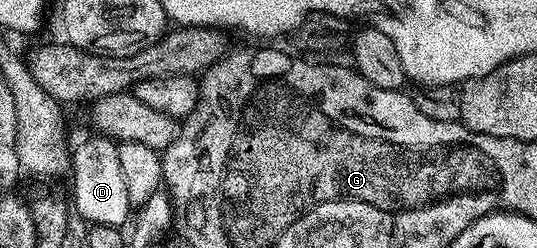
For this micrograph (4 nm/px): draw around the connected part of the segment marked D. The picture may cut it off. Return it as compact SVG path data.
M94 136L85 138L76 149L74 146L69 157L69 174L75 180L74 212L78 216L80 213L88 226L126 226L133 213L133 203L129 199L129 191L125 191L125 178L121 176L119 146L110 137Z

